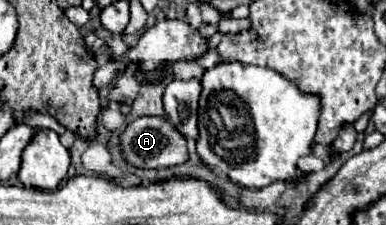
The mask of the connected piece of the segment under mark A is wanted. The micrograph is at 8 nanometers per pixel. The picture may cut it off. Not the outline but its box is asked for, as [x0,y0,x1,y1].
[119,117,189,169]

